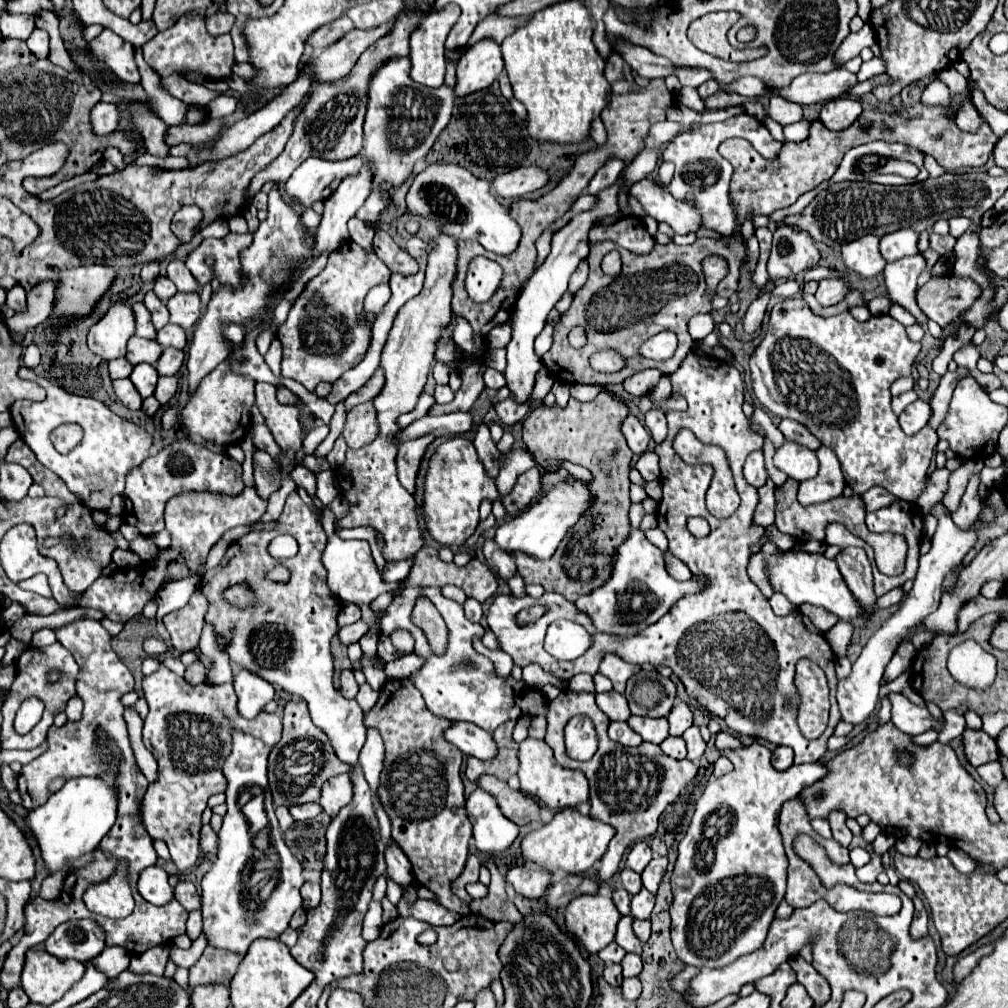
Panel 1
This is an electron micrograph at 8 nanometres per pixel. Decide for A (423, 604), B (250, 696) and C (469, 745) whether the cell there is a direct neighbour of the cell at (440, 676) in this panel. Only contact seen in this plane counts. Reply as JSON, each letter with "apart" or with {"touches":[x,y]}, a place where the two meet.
{"A":{"touches":[421,628]},"B":"apart","C":{"touches":[473,723]}}

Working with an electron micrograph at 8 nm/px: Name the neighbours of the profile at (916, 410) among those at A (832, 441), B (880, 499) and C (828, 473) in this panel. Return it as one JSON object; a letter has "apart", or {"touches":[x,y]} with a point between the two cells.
{"A":{"touches":[904,431]},"B":"apart","C":"apart"}

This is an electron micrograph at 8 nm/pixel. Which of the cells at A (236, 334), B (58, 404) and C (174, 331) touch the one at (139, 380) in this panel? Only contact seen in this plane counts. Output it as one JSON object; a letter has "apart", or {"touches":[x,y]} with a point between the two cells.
{"A":"apart","B":"apart","C":"apart"}

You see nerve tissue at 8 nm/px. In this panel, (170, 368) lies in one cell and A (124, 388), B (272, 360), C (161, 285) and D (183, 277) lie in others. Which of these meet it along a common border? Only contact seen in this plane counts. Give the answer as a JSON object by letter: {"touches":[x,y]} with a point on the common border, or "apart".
{"A":"apart","B":"apart","C":"apart","D":"apart"}

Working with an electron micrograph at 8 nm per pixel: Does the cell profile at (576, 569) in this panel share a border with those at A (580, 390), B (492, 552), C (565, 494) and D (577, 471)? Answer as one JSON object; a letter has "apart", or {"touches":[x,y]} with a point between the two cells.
{"A":{"touches":[600,393]},"B":{"touches":[515,562]},"C":{"touches":[569,528]},"D":{"touches":[589,471]}}

